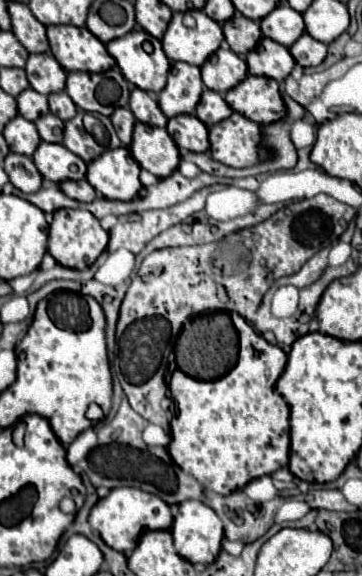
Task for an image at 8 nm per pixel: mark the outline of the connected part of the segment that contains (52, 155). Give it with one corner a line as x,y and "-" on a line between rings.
43,141
37,147
37,153
33,153
33,161
41,177
57,185
63,181
81,181
87,175
85,161
59,143

